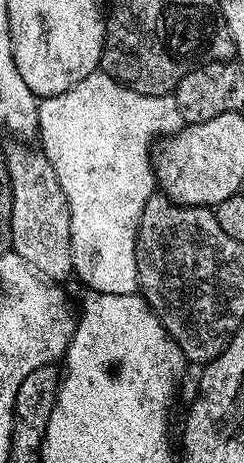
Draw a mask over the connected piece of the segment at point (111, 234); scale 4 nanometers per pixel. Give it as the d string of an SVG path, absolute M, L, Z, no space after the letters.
M102 70L91 72L86 78L82 78L82 82L78 82L78 86L57 96L49 96L43 101L38 144L45 158L54 167L54 174L70 210L73 273L86 284L84 286L89 291L122 295L135 293L139 289L137 230L142 210L158 188L150 149L161 134L179 132L184 125L175 95L138 94L126 85L116 83L114 77Z

